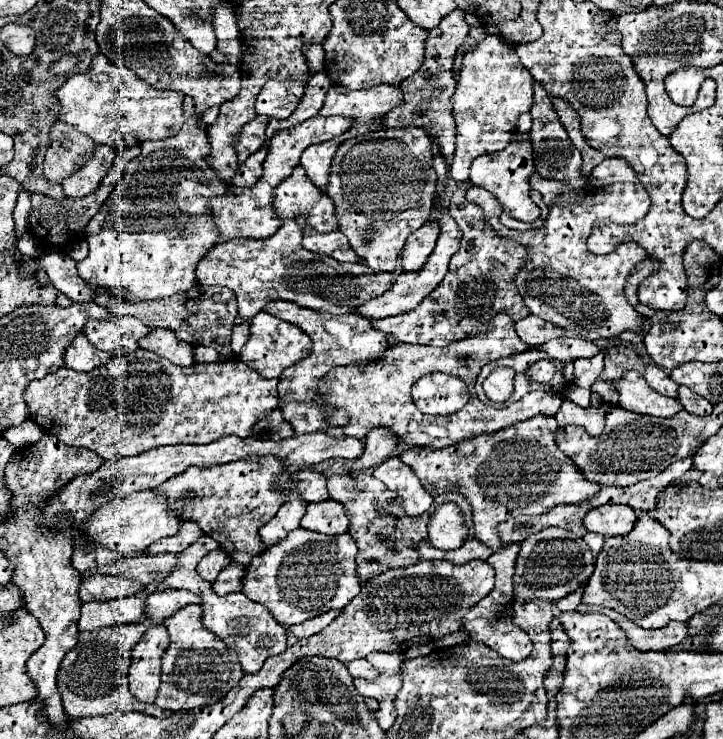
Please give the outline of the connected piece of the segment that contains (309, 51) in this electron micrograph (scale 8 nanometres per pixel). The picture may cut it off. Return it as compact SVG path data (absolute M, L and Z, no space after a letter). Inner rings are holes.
M304 43L302 49L304 49L304 57L310 73L318 73L320 69L324 69L324 51L320 43Z

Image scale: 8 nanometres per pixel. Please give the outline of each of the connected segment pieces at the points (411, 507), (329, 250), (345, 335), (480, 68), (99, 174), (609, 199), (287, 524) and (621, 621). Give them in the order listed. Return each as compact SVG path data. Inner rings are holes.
M398 457L386 459L382 465L374 469L372 475L378 481L382 481L390 491L398 493L410 517L418 517L430 509L434 501L432 495L420 485L420 479L416 477L416 473L408 465L404 465Z
M300 219L300 227L304 227L304 241L302 245L310 251L322 253L322 255L330 255L338 261L362 261L354 249L350 249L346 237L340 231L332 231L326 235L320 235L316 231L312 231L302 219Z
M270 301L266 305L266 311L274 317L282 317L284 321L290 321L298 325L308 337L312 339L312 351L308 357L300 359L282 373L280 383L278 383L278 393L280 393L280 405L286 401L292 401L292 397L302 397L306 395L306 381L312 381L312 387L316 387L316 381L324 377L328 371L328 365L354 365L354 363L366 363L366 361L380 361L384 353L390 349L388 343L388 333L382 333L372 327L372 321L366 317L360 317L360 313L350 313L350 315L328 315L328 313L318 313L312 309L298 307L292 301Z
M488 35L462 59L462 69L456 79L456 91L452 95L452 115L456 119L456 151L450 165L454 181L468 181L470 163L488 153L502 151L514 131L518 117L532 107L532 75L520 65L514 49L508 49L496 35Z
M96 145L92 157L88 157L88 161L80 169L76 169L72 173L72 177L66 177L62 181L64 193L70 197L90 195L98 187L102 177L106 175L114 157L116 155L114 155L114 149L110 145Z
M534 173L532 187L544 195L544 203L548 205L548 209L552 209L546 225L532 233L520 233L502 227L498 221L500 204L494 195L484 193L484 189L476 187L470 187L466 191L468 201L486 211L488 223L500 237L512 239L528 249L528 261L518 269L514 277L524 305L532 315L550 321L556 327L562 327L586 341L608 339L620 335L626 329L636 331L642 325L642 319L626 301L624 283L630 271L648 259L648 253L632 241L618 245L610 255L594 255L586 249L586 239L598 223L624 225L640 221L650 207L650 197L642 183L612 183L600 189L584 185L582 189L572 189L560 185L558 181L544 181Z
M292 489L288 493L288 501L280 507L280 511L276 513L276 517L272 521L268 521L262 529L260 529L260 539L270 547L278 541L282 541L290 531L300 527L300 521L306 513L306 501L302 501Z
M580 603L577 608L580 608L580 613L590 613L590 611L592 613L604 613L610 619L614 619L614 623L620 625L620 629L628 635L630 645L634 645L638 651L666 651L666 649L672 649L688 633L686 623L678 623L678 621L670 621L662 629L650 629L650 631L646 631L646 629L640 629L638 625L634 625L632 621L628 621L624 615L612 611L612 609L590 607L586 603Z

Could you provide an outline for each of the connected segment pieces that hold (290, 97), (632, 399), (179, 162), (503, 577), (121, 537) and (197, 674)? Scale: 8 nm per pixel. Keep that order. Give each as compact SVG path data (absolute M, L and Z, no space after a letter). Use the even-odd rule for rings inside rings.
M270 79L256 97L256 113L286 119L300 103L304 89L306 83L302 83L300 79L286 79L286 81Z
M626 373L620 381L616 381L616 389L620 393L620 407L624 407L626 411L666 419L682 411L678 399L654 391L640 373Z
M185 96L183 110L188 121L180 133L164 141L144 141L142 153L128 161L112 197L88 223L90 253L78 263L78 275L86 283L128 289L140 301L184 293L196 283L196 265L220 235L208 201L224 195L228 185L208 163L208 135L196 125L190 96Z
M508 543L488 557L488 563L496 569L496 585L492 593L488 593L488 597L484 597L478 605L468 609L468 613L464 615L464 627L468 629L474 641L486 643L494 651L498 651L502 657L508 657L514 661L522 661L532 651L532 641L520 627L512 623L512 609L506 609L512 605L512 573L514 573L514 561L518 551L520 551L518 543Z
M136 491L130 497L120 497L102 505L102 509L88 519L88 525L84 525L84 533L90 541L98 541L120 555L138 555L162 537L172 537L178 533L182 525L184 519L180 519L178 513L168 507L166 495L154 491Z
M186 605L164 621L164 627L170 633L170 645L162 657L162 683L156 697L156 705L160 709L180 711L216 703L232 687L236 687L244 675L238 663L238 655L228 649L214 633L204 629L200 617L200 605Z

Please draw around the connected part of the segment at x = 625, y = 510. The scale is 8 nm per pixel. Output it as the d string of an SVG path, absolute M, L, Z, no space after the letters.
M602 505L598 509L588 511L584 517L584 527L604 537L626 535L632 531L634 523L636 523L634 509L624 505Z

